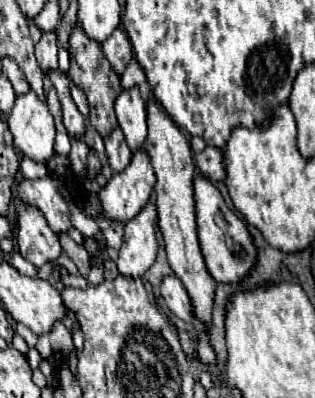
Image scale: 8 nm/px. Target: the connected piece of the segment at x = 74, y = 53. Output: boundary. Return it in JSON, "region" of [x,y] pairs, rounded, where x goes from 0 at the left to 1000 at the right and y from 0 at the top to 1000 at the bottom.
{"region":[[[238,65],[225,75],[219,90],[219,131],[225,131],[225,171],[219,171],[219,196],[232,201],[238,216],[251,216],[276,251],[283,251],[283,307],[289,317],[333,347],[365,317],[371,317],[371,296],[359,281],[359,251],[371,246],[371,236],[390,226],[384,221],[384,196],[365,186],[365,176],[352,171],[346,151],[333,146],[321,111],[295,95],[283,95],[257,65]]]}

